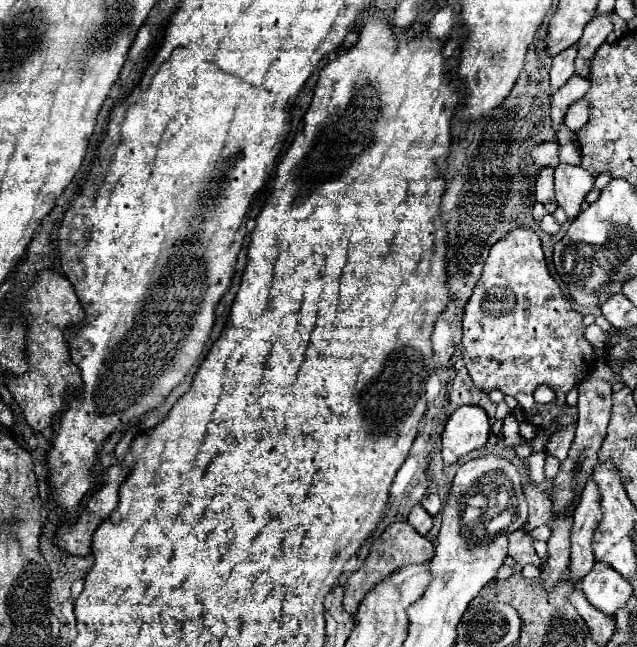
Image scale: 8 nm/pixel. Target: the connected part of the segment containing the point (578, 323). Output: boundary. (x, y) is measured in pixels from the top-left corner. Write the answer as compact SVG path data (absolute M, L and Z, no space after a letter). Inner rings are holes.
M528 227L512 229L504 239L492 245L492 251L486 259L480 283L472 293L462 321L462 345L464 345L464 363L474 385L482 391L500 389L504 395L512 395L518 405L524 409L526 419L540 417L540 429L546 429L554 419L560 425L576 423L576 407L566 405L566 395L576 387L594 367L594 349L582 337L584 333L584 315L578 313L570 299L562 293L558 283L552 279L544 253L540 247L540 237ZM538 385L550 385L556 391L556 401L540 405L532 399L532 393Z

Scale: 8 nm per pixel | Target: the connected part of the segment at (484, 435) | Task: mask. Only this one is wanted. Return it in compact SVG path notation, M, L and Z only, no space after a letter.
M464 405L452 413L442 433L444 463L456 463L462 455L480 449L488 441L490 421L482 407Z

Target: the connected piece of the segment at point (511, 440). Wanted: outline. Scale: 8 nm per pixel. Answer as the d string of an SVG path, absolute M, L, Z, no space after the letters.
M510 411L510 413L506 415L506 419L504 419L502 437L504 437L506 445L510 445L510 447L516 447L516 445L530 445L530 443L532 443L530 439L524 439L524 437L520 435L520 431L518 431L518 421L514 419L514 413L512 413L512 411Z

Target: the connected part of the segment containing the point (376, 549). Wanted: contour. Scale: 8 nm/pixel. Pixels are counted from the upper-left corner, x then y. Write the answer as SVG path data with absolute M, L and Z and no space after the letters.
M400 521L400 523L392 523L386 527L386 531L374 541L374 545L370 547L370 555L366 557L364 565L354 571L346 585L344 585L344 609L350 613L350 615L356 615L358 611L358 605L362 603L364 595L376 585L380 583L382 579L386 579L390 573L394 573L396 569L404 567L404 565L410 565L410 563L424 563L428 559L432 559L434 555L434 545L422 537L414 527L410 527L406 521Z

